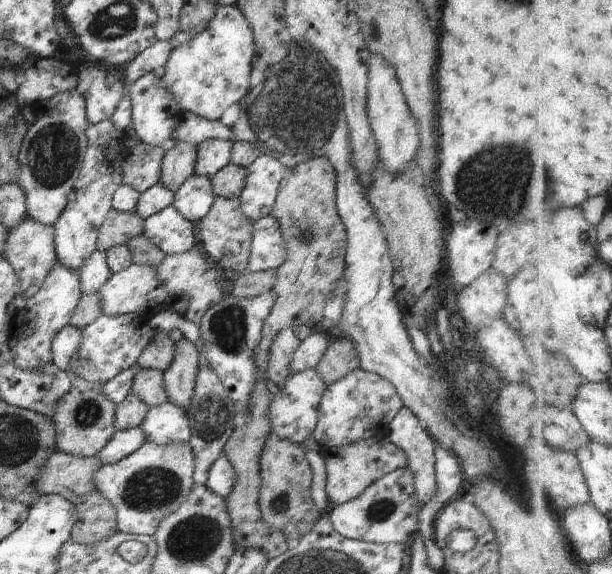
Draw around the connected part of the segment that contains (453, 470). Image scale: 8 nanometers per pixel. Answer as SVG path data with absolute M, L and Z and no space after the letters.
M442 446L435 449L435 495L426 503L420 511L420 530L423 540L433 538L432 524L437 512L440 512L450 500L462 494L462 470L460 460L452 456L450 451L444 450Z

